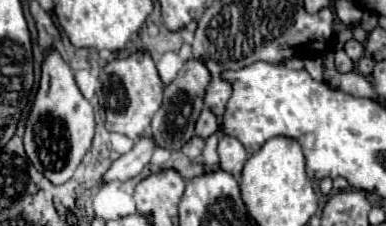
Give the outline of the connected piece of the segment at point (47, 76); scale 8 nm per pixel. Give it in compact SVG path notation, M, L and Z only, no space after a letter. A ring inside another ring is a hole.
M51 49L41 65L41 81L25 123L25 153L29 161L51 183L61 185L69 181L81 163L83 155L91 147L95 133L95 117L91 103L81 95L71 67L63 61L57 49Z

